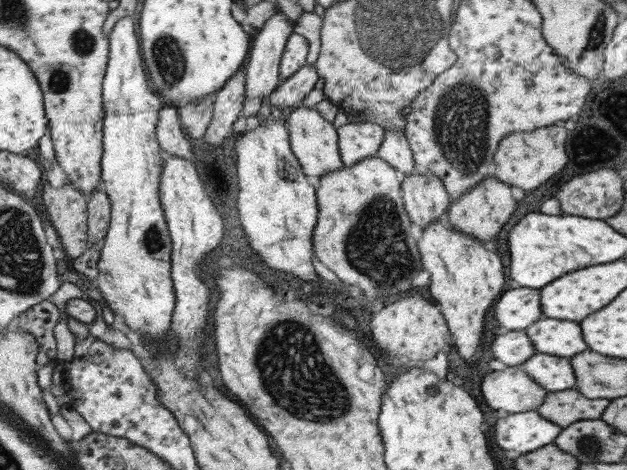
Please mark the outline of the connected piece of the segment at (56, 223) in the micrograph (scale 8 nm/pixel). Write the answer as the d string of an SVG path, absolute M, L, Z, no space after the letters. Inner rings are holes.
M66 180L66 183L57 188L44 182L40 198L42 198L42 204L46 206L51 226L54 228L56 237L59 240L58 249L61 249L59 254L66 254L71 260L74 260L87 249L86 196L82 195L82 192Z

